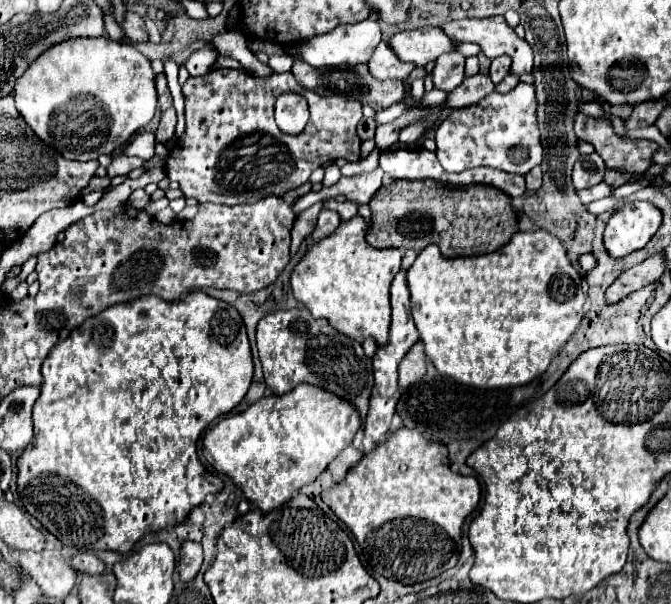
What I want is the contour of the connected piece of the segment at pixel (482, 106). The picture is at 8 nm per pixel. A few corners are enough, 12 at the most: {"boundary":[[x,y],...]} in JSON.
{"boundary":[[534,87],[490,93],[436,129],[446,171],[542,163]]}

